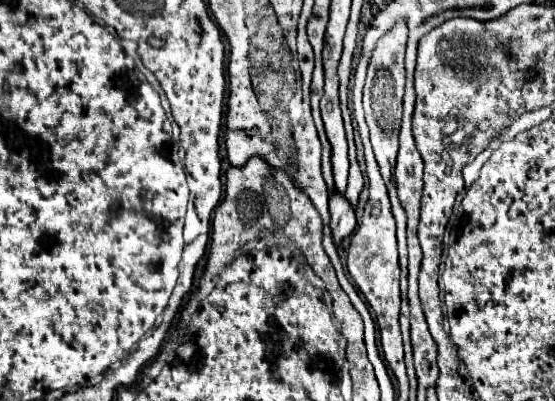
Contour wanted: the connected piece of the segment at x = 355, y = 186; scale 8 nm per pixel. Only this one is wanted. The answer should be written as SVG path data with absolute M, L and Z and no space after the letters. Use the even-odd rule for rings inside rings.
M351 138L351 144L349 144L349 162L351 162L351 168L349 168L349 184L347 184L347 190L345 190L345 196L347 200L355 206L357 204L357 198L359 198L359 192L363 188L363 174L361 174L361 168L357 164L357 156L355 156L355 142Z

